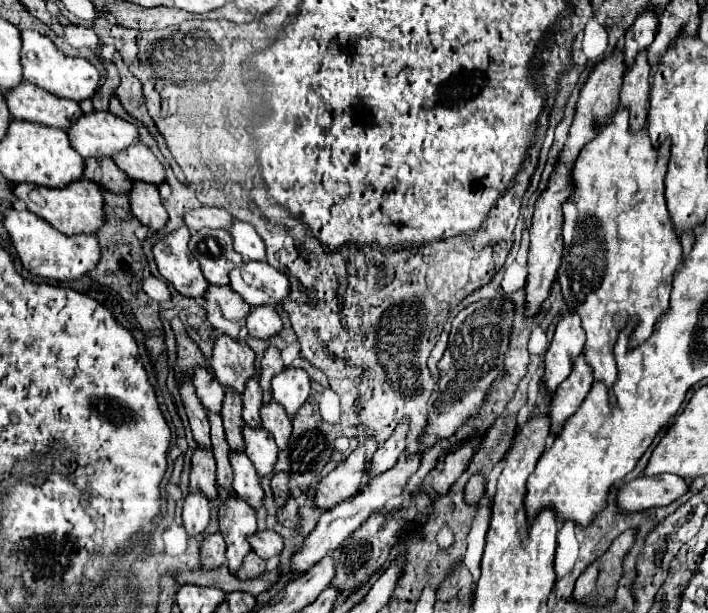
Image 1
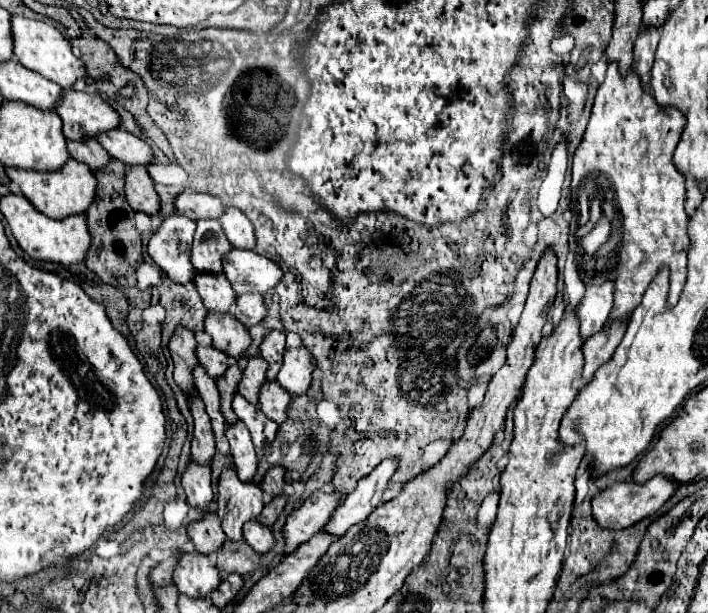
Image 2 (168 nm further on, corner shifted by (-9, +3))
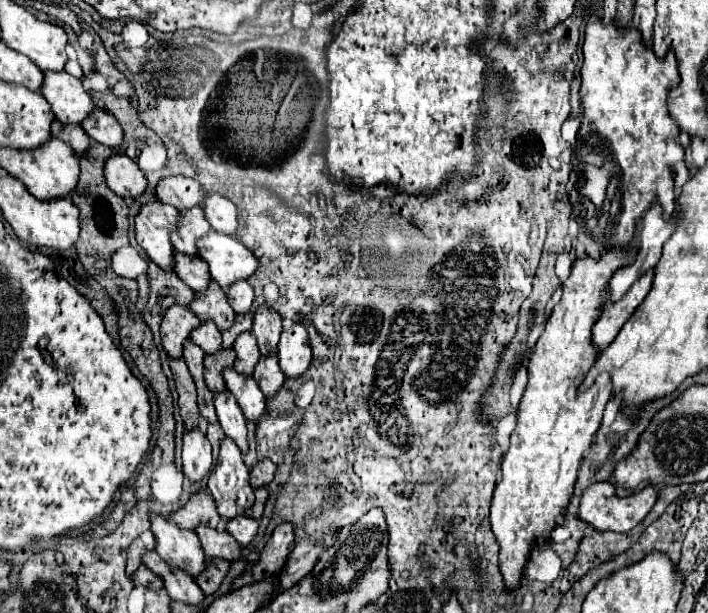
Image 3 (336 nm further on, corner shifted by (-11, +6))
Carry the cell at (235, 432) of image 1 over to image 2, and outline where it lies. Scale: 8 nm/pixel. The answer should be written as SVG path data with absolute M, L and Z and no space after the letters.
M234 363L226 369L226 373L222 377L216 379L216 387L220 391L220 413L224 415L224 419L228 423L234 423L238 417L232 413L232 395L236 393L236 385L242 377L242 369Z

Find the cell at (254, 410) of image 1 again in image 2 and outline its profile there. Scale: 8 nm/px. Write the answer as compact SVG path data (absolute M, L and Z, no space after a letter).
M250 357L246 369L242 371L242 379L238 383L238 393L248 401L258 401L258 391L266 379L266 361L262 357Z

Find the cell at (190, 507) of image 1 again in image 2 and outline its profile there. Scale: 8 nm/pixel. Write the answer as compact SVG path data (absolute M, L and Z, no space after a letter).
M190 459L184 473L182 473L182 487L186 491L190 507L206 509L206 505L212 501L210 465Z

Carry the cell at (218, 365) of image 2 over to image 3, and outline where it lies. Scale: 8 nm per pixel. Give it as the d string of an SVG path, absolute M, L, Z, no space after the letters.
M204 322L190 334L190 340L198 344L206 354L218 354L222 350L222 336L214 322Z

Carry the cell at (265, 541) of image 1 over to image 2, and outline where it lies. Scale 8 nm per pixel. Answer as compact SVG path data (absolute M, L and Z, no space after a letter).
M248 521L244 527L242 527L242 533L244 533L244 541L256 551L256 553L266 553L272 549L274 545L274 535L272 531L258 523L258 521Z

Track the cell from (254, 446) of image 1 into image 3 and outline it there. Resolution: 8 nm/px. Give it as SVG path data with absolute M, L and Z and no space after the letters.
M224 370L224 380L244 416L252 422L260 422L260 418L266 416L266 396L260 392L256 380L252 376L242 376L236 370Z

